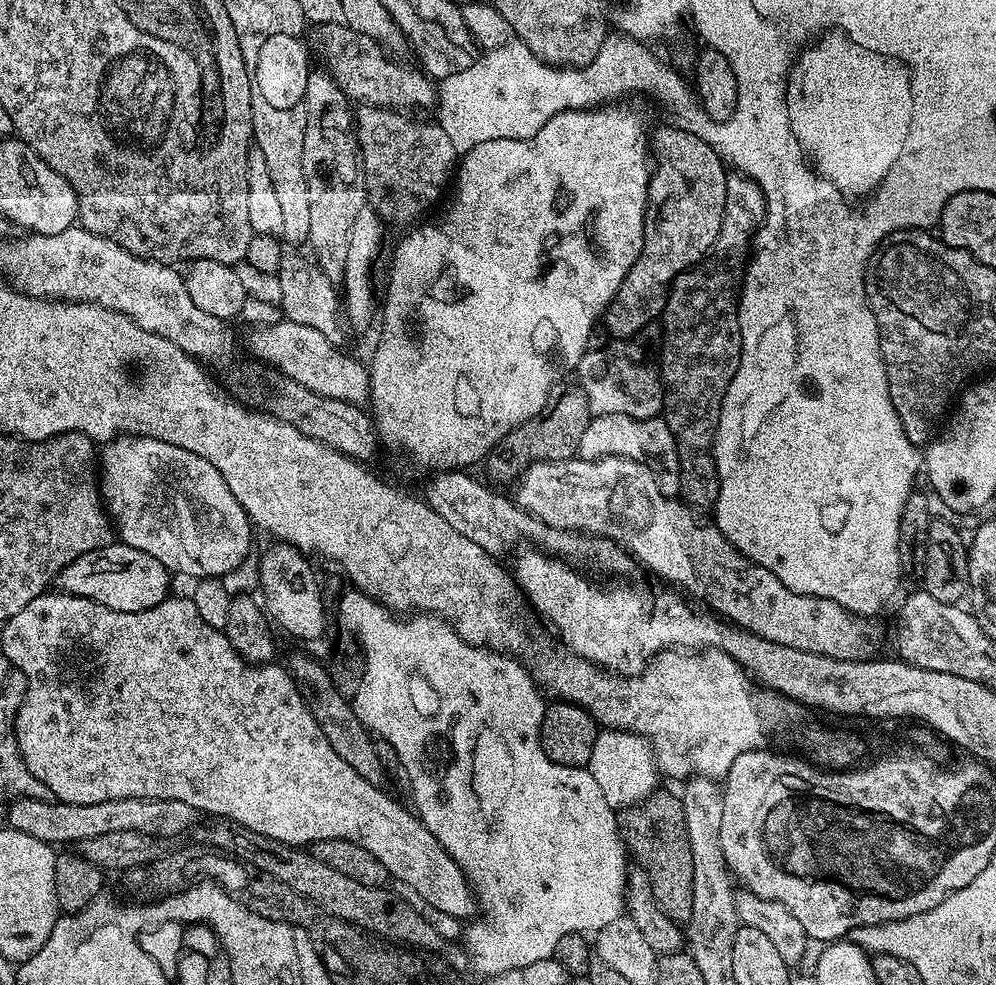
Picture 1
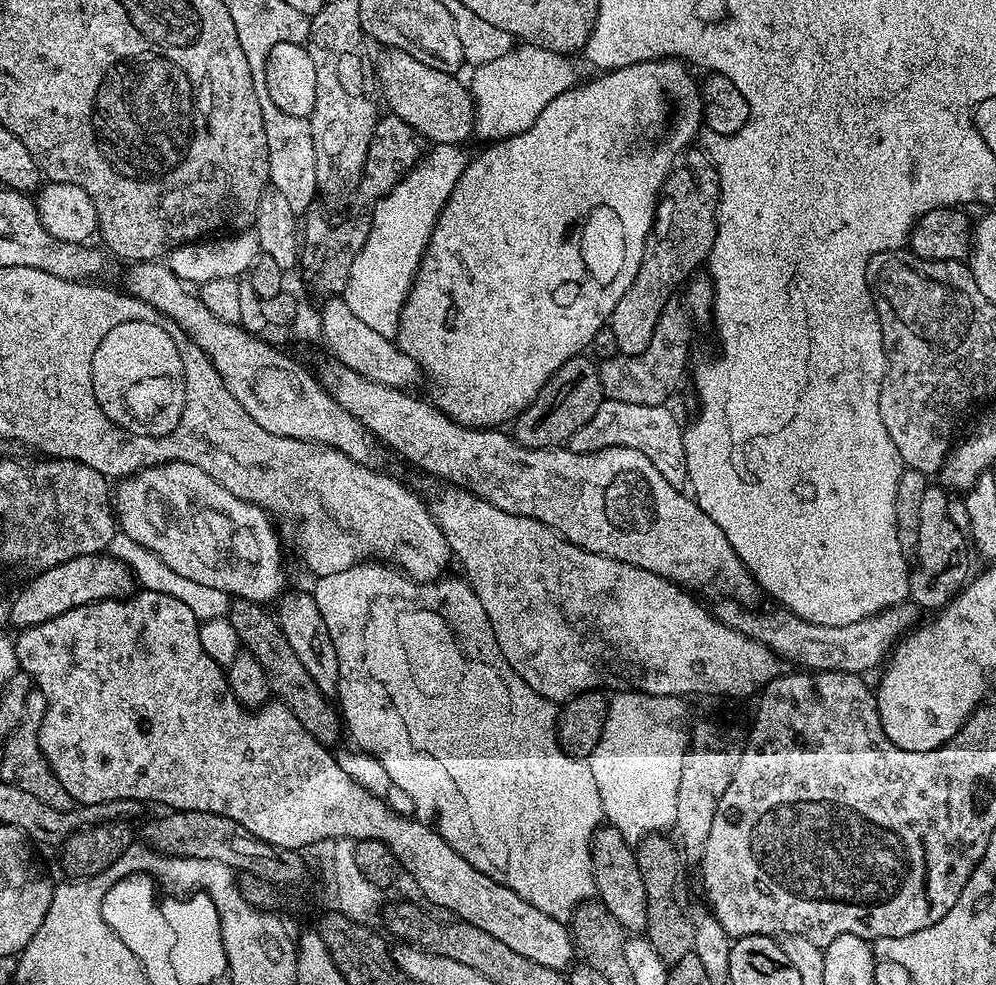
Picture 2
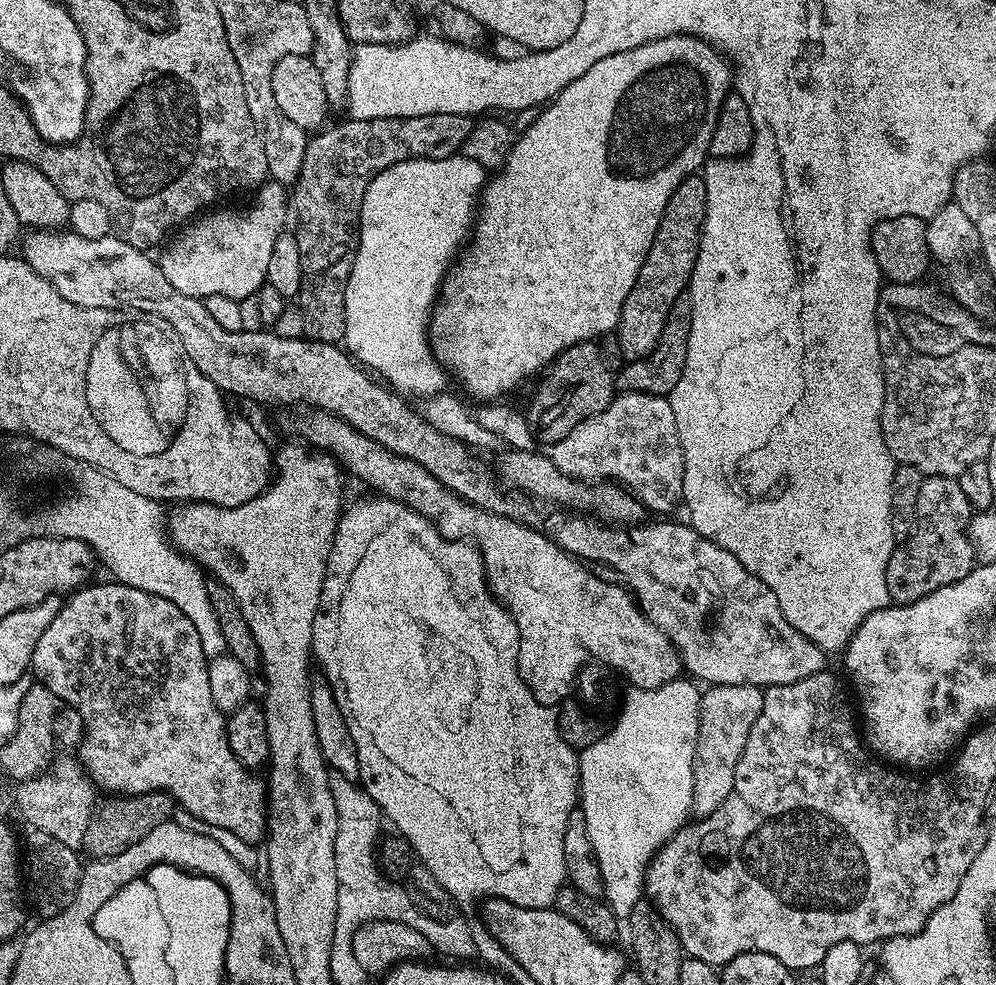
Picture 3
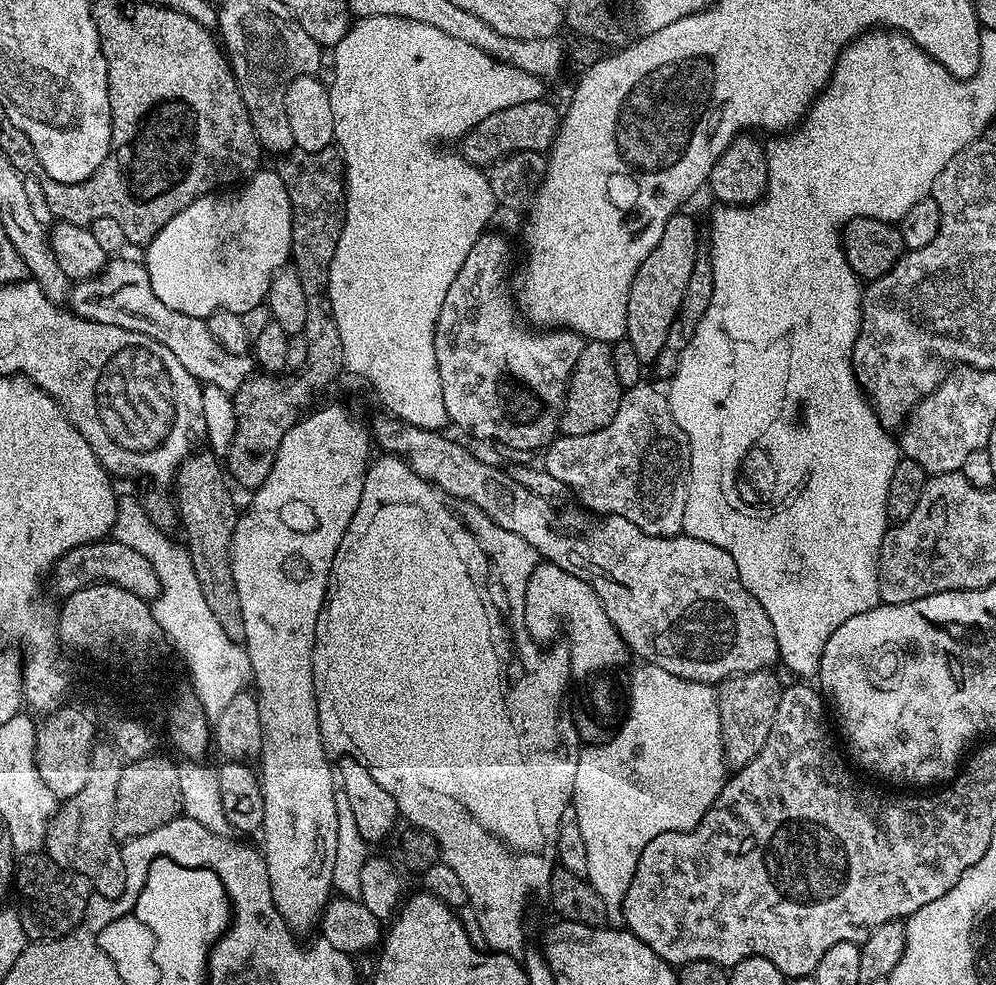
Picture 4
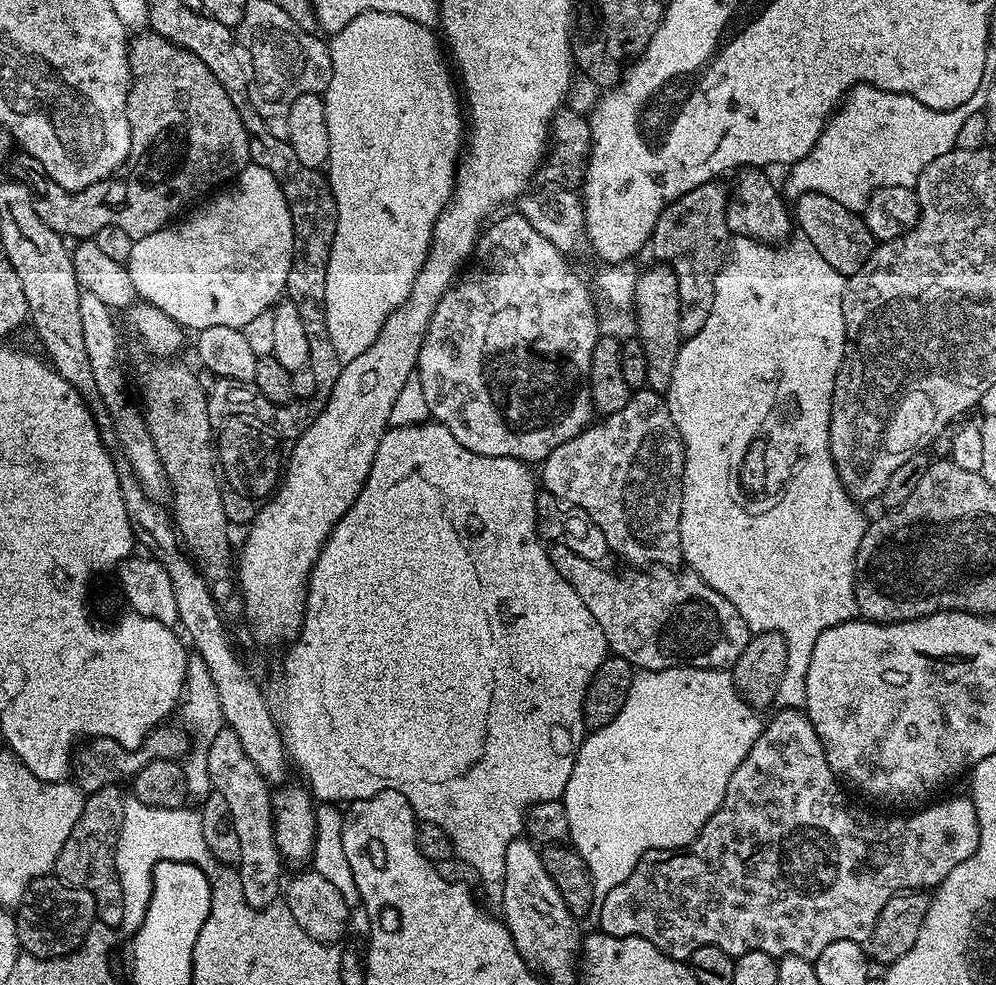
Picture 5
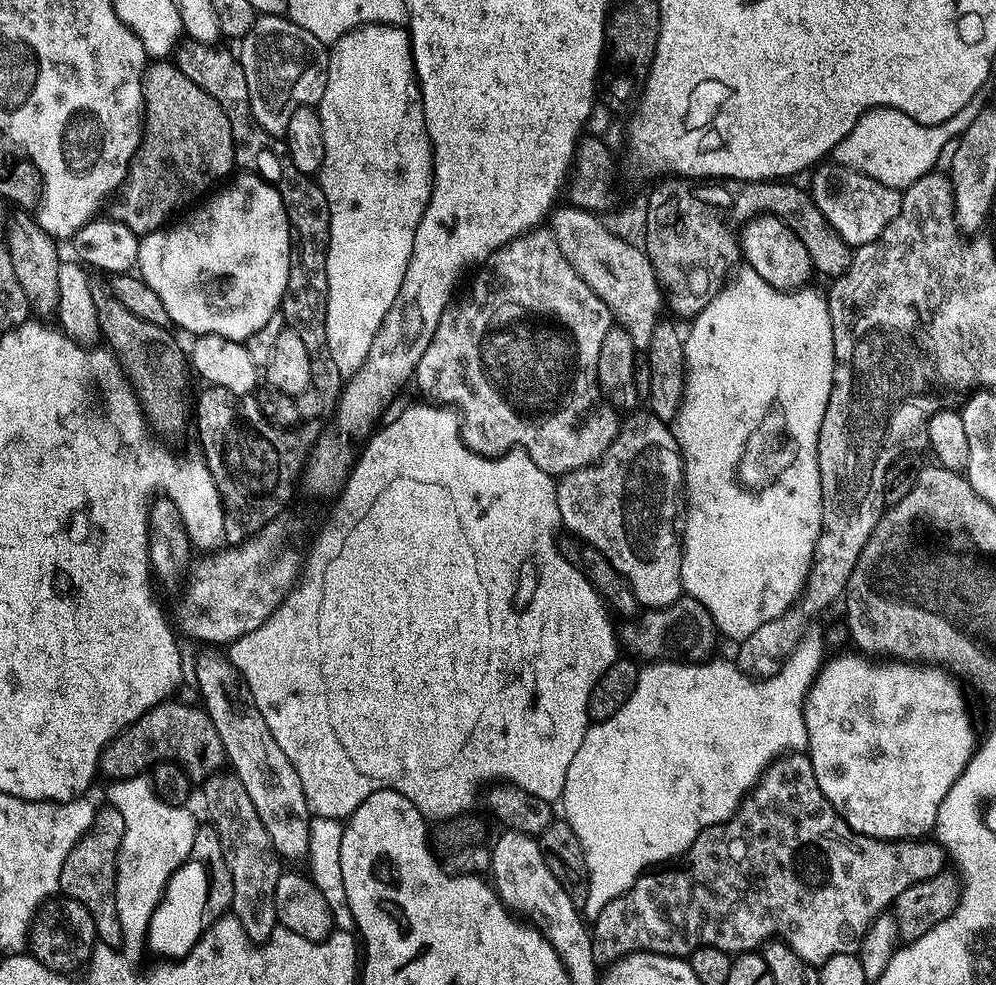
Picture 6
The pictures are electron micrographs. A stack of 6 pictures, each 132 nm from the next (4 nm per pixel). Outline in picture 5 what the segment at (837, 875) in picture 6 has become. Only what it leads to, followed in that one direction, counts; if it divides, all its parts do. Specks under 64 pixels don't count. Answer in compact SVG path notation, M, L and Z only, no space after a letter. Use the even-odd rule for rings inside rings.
M786 706L786 709L784 709L784 710L783 710L783 711L782 711L782 712L780 712L780 713L778 713L778 714L777 714L777 716L776 716L776 717L774 717L774 718L773 718L773 720L772 720L772 721L771 721L771 720L770 720L770 719L769 719L769 720L768 720L768 721L767 721L767 723L765 723L765 725L764 725L764 728L763 728L763 730L762 730L762 731L760 731L760 736L759 736L759 737L758 737L758 738L757 738L757 739L756 739L756 741L755 741L755 742L754 742L754 746L750 746L750 754L746 754L746 758L742 758L742 766L738 766L738 770L734 770L734 774L730 774L730 786L726 786L726 794L725 794L725 795L724 795L724 797L723 797L723 798L722 798L722 806L718 806L718 810L717 810L717 811L716 811L716 812L715 812L715 813L714 813L714 814L713 814L713 816L712 816L712 817L710 817L710 819L708 819L708 821L707 821L707 822L706 822L706 823L705 823L705 824L704 824L704 825L703 825L703 826L702 826L702 830L701 830L701 831L700 831L700 833L698 833L698 835L696 835L696 840L695 840L695 842L694 842L694 843L693 843L693 844L689 844L689 845L688 845L688 847L687 847L687 848L685 848L685 849L683 849L683 850L676 850L676 851L673 851L673 852L671 852L671 851L668 851L668 850L654 850L654 851L653 851L653 852L647 852L647 853L646 853L646 854L642 854L642 858L641 858L641 859L640 859L640 861L639 861L639 862L638 862L638 863L637 863L637 864L636 864L636 865L635 865L635 866L634 866L634 870L633 870L633 871L632 871L632 873L631 873L631 874L630 874L630 878L626 878L626 882L622 882L622 883L621 883L621 884L619 884L619 885L618 885L618 886L615 886L615 887L614 887L614 890L612 890L612 891L610 891L610 892L609 892L609 893L608 893L608 894L606 894L606 896L605 896L605 897L604 897L604 898L603 898L603 899L601 899L601 900L600 900L600 901L599 901L599 904L598 904L598 912L599 912L599 910L600 910L600 924L598 924L598 928L599 928L599 931L602 931L602 932L604 932L604 933L606 933L606 934L607 934L607 935L608 935L608 936L637 936L637 937L638 937L638 938L646 938L646 942L650 942L650 943L651 943L651 944L653 944L653 945L654 945L654 947L655 947L655 948L657 948L657 949L658 949L658 950L662 950L662 951L663 951L663 952L664 952L664 953L665 953L665 954L667 954L667 956L673 956L673 957L674 957L674 958L675 958L675 960L683 960L683 961L687 961L687 959L688 959L688 957L690 957L690 956L692 956L692 955L693 955L693 954L694 954L694 950L698 950L698 946L710 946L710 945L711 945L711 944L713 944L713 945L714 945L714 946L718 946L718 947L719 947L719 948L721 948L721 949L722 949L722 950L726 950L726 954L730 954L730 955L731 955L731 956L733 956L733 957L734 957L734 958L735 958L735 957L738 957L738 956L741 956L741 955L742 955L742 954L746 954L746 953L747 953L747 952L765 952L765 953L766 953L766 954L770 954L770 955L771 955L771 956L774 956L774 957L777 957L777 958L779 958L779 957L782 957L782 956L797 956L797 957L798 957L798 958L806 958L806 959L807 959L807 960L811 960L811 961L813 961L813 962L814 962L814 961L816 961L816 959L817 959L817 958L818 958L818 954L822 954L822 950L826 950L826 946L830 946L830 942L838 942L838 941L839 941L839 940L854 940L854 941L857 941L857 942L864 942L864 941L867 941L867 940L868 940L868 939L869 939L869 937L870 937L870 936L871 936L871 935L872 935L872 931L873 931L873 930L874 930L874 926L875 926L875 920L876 920L876 919L877 919L877 918L878 918L878 916L879 916L879 912L880 912L880 911L881 911L881 910L882 910L882 908L883 908L883 906L884 906L884 905L885 905L885 904L886 904L886 902L887 902L887 900L888 900L888 899L890 899L890 898L891 898L891 897L892 897L892 896L897 896L897 895L899 895L899 894L900 894L900 893L909 893L909 892L911 892L911 891L913 891L913 890L935 890L935 889L937 889L937 888L939 888L939 887L940 887L940 883L941 883L941 882L943 882L943 880L945 880L945 879L946 879L946 877L948 877L948 875L950 875L950 873L951 873L951 872L954 872L954 871L956 871L956 869L957 869L957 868L959 868L959 866L960 866L960 864L961 864L961 863L962 863L962 862L966 862L966 858L970 858L970 857L971 857L971 856L972 856L972 855L973 855L973 854L974 854L974 850L975 850L975 849L976 849L976 847L977 847L977 846L978 846L978 842L979 842L979 841L980 841L980 827L979 827L979 826L978 826L978 822L977 822L977 821L976 821L976 807L974 807L974 806L973 806L973 805L972 805L972 802L971 802L971 799L968 799L968 798L965 798L965 797L964 797L964 800L963 800L963 798L962 798L962 797L960 797L960 796L956 796L956 797L954 797L954 798L953 798L953 800L944 800L944 801L942 801L942 802L941 802L941 804L932 804L932 803L929 803L929 804L928 804L928 805L927 805L927 806L924 806L924 807L928 807L928 806L929 806L929 808L924 808L924 809L922 809L922 810L921 810L921 812L916 812L916 811L917 811L917 810L912 810L912 811L909 811L909 812L908 812L908 813L907 813L907 814L892 814L892 815L896 815L896 816L871 816L871 814L870 814L870 813L868 813L868 812L863 812L863 810L862 810L862 809L860 809L860 808L855 808L855 806L854 806L854 805L852 805L852 804L851 804L851 802L850 802L850 801L848 801L848 796L847 796L847 794L846 794L846 793L844 793L844 792L843 792L843 790L844 790L844 791L845 791L845 789L844 789L844 788L843 788L843 787L842 787L842 784L841 784L841 781L840 781L840 780L839 780L839 779L837 779L837 777L835 777L835 776L833 776L833 774L832 774L832 771L830 771L830 770L829 770L829 769L828 769L828 763L827 763L827 762L826 762L826 758L825 758L825 757L824 757L824 751L823 751L823 750L822 750L822 746L821 746L821 745L820 745L820 739L819 739L819 738L818 738L818 734L817 734L817 733L816 733L816 731L815 731L815 730L814 730L814 726L813 726L813 725L812 725L812 724L811 724L811 722L809 722L809 721L808 721L808 718L807 718L807 715L805 715L805 713L804 713L804 712L803 712L803 711L800 711L800 710L797 710L797 709L796 709L796 708L795 708L795 707L792 707L792 706Z

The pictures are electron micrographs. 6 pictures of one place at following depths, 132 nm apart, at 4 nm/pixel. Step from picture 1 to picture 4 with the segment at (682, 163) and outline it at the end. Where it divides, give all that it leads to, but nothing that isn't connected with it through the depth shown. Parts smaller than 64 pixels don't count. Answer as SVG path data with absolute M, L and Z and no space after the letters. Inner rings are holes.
M681 210L669 218L666 230L662 230L662 238L658 238L658 246L654 246L646 262L638 266L638 274L634 274L634 282L630 286L626 344L632 347L633 354L644 364L651 365L658 354L662 354L666 334L670 334L670 326L680 314L686 282L690 282L694 262L702 252L702 232L696 229L695 222L686 213Z

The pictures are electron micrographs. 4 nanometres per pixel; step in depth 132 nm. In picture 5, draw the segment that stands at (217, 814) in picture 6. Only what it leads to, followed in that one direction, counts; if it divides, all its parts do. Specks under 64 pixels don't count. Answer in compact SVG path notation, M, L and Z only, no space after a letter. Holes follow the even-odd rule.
M221 728L220 733L206 745L206 751L210 782L214 791L226 798L226 806L230 806L231 833L238 836L241 851L238 879L242 882L246 902L252 908L275 904L282 892L282 857L276 845L276 825L272 818L273 793L270 786L262 774L258 774L258 766L246 758L246 750L242 750L242 742L238 742L238 734L234 734L232 728Z

